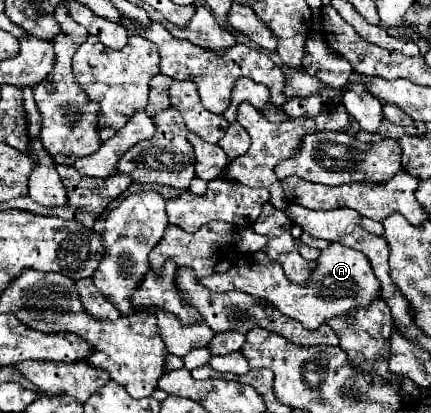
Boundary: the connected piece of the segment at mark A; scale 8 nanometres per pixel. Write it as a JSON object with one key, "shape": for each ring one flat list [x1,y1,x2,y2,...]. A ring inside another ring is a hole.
{"shape":[[331,244,329,248,321,250,319,258,315,260,315,270,311,274,311,284,307,280,305,286,291,284,287,276,283,274,283,268,279,262,271,260,263,250,253,254,243,254,229,272,225,274,213,274,209,278,201,278,199,282,207,286,213,292,247,292,255,298,269,300,277,310,283,314,297,318,305,328,315,330,321,324,325,324,329,318,337,314,345,314,351,308,367,306,377,298,377,278,373,274,373,268,369,266,369,260,359,250]]}

